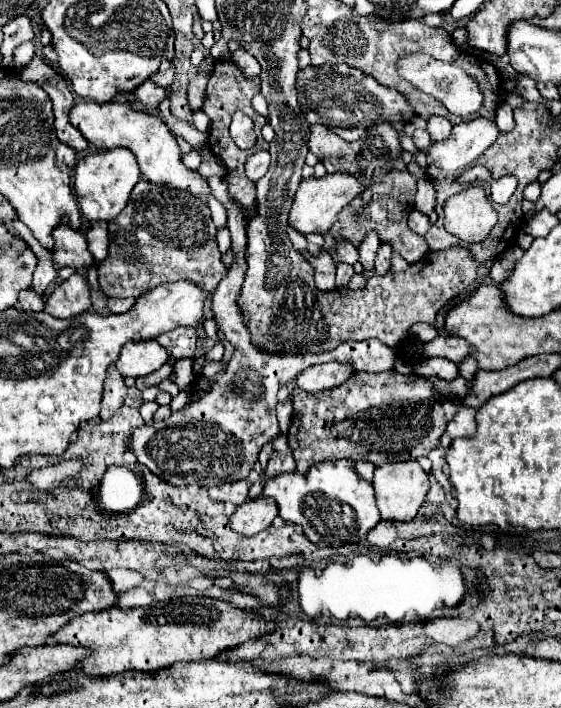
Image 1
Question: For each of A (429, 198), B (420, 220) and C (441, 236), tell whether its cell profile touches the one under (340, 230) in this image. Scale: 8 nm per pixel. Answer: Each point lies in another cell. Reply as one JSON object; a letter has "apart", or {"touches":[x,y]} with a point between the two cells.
{"A":{"touches":[414,194]},"B":{"touches":[410,228]},"C":{"touches":[427,243]}}

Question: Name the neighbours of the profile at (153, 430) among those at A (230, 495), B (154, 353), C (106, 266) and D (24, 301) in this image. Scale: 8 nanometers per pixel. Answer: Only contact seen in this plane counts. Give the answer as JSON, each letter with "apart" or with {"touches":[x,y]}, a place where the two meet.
{"A":{"touches":[225,482]},"B":"apart","C":{"touches":[221,279]},"D":"apart"}

